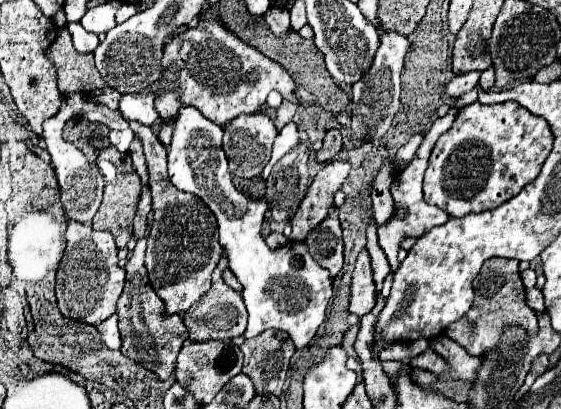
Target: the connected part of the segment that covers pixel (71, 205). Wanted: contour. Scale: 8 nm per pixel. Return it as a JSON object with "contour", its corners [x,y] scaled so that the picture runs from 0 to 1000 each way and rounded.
{"contour":[[[128,232],[128,237],[118,237],[111,247],[111,262],[107,271],[82,291],[78,296],[78,345],[82,345],[82,364],[93,384],[93,403],[96,403],[96,418],[100,418],[100,433],[103,433],[103,452],[107,452],[107,467],[111,467],[111,501],[114,501],[114,516],[118,516],[118,531],[125,535],[135,535],[143,545],[153,545],[160,550],[164,545],[164,531],[171,526],[178,496],[182,496],[182,428],[175,418],[171,403],[157,399],[153,379],[135,364],[128,350],[118,350],[111,340],[111,311],[121,291],[128,291],[132,281],[139,281],[146,271],[146,257],[153,252],[153,242],[146,232]]]}

